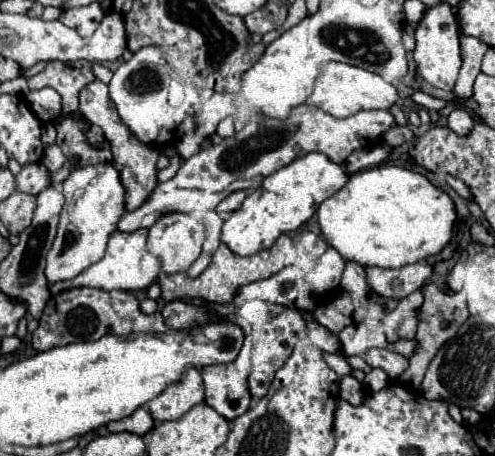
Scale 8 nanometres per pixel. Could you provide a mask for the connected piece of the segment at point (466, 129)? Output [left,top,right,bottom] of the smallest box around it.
[447,106,473,136]

